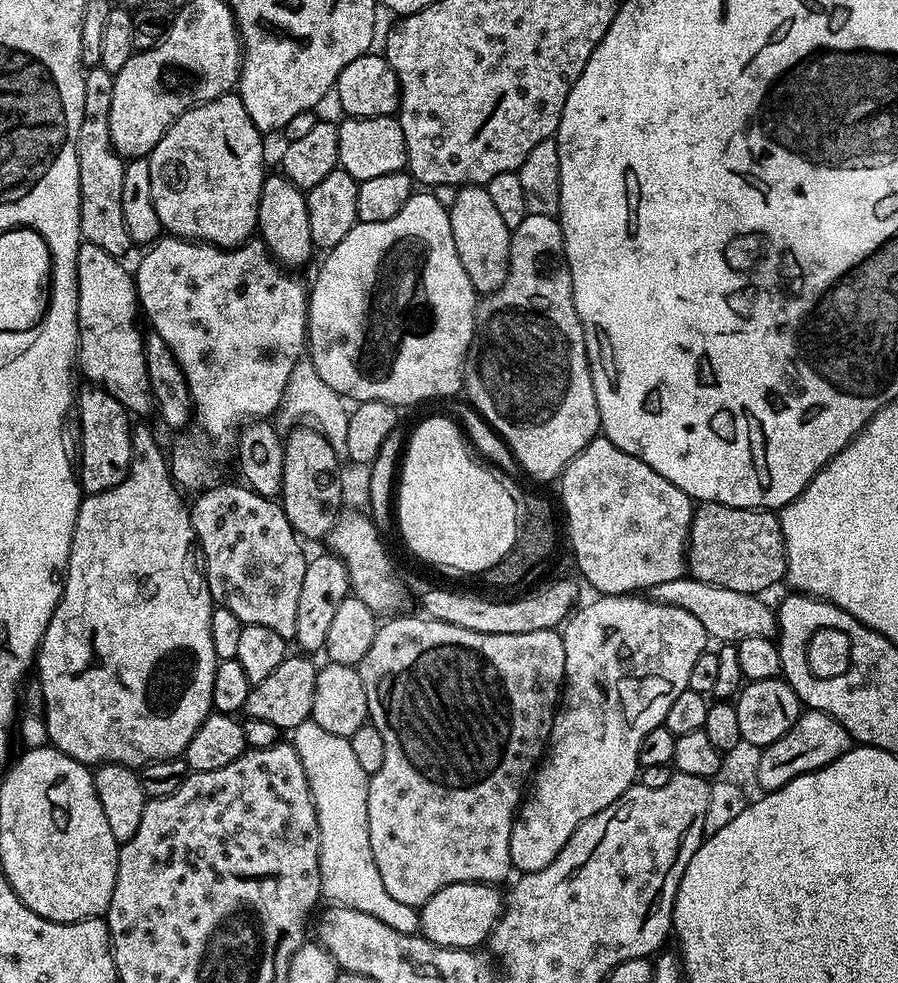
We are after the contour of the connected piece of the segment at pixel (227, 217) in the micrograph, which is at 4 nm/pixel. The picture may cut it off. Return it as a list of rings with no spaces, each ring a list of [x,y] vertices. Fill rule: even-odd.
[[[229,94],[219,96],[216,100],[211,100],[205,104],[197,104],[195,108],[186,110],[179,118],[173,122],[166,130],[166,134],[152,148],[150,155],[147,157],[150,166],[150,198],[154,202],[154,210],[160,219],[161,229],[165,233],[173,236],[179,236],[181,240],[190,240],[202,244],[214,244],[217,248],[239,248],[242,244],[247,244],[253,239],[258,225],[258,202],[260,201],[260,191],[264,185],[266,169],[264,169],[264,144],[262,134],[254,126],[250,114],[246,114],[244,103],[240,101],[239,95]]]

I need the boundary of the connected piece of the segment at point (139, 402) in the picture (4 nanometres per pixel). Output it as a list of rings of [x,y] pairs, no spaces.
[[[81,243],[76,255],[76,282],[78,290],[78,368],[84,371],[84,380],[99,384],[129,413],[152,412],[154,401],[150,388],[150,378],[146,372],[146,354],[144,353],[144,332],[136,329],[136,316],[141,315],[140,301],[136,298],[136,282],[131,271],[123,268],[117,257],[98,250],[98,246]]]

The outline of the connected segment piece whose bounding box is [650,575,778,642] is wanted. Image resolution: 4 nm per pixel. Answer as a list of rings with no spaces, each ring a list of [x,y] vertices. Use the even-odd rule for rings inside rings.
[[[682,575],[674,578],[674,582],[658,582],[658,586],[650,589],[650,596],[659,604],[678,606],[694,614],[694,618],[702,622],[713,641],[739,642],[742,638],[775,637],[778,632],[778,616],[773,605],[771,608],[766,601],[760,600],[764,598],[751,592],[726,590],[722,586],[714,586]]]

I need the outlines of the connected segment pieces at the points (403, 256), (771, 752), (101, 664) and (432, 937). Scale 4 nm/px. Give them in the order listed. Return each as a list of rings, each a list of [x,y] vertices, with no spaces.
[[[417,191],[394,214],[394,218],[386,218],[386,222],[370,222],[369,224],[357,223],[338,242],[338,246],[327,249],[324,261],[316,272],[316,281],[310,284],[308,294],[308,342],[307,355],[312,360],[314,367],[322,381],[330,389],[337,392],[348,402],[361,400],[377,400],[387,404],[403,406],[403,404],[420,404],[423,400],[436,400],[439,396],[452,396],[464,387],[464,365],[470,355],[472,341],[476,335],[476,322],[478,319],[478,293],[476,287],[470,282],[466,270],[462,270],[462,258],[458,258],[458,250],[454,246],[454,234],[450,234],[450,218],[448,209],[443,208],[434,198],[431,191]]]
[[[811,710],[801,711],[800,717],[794,722],[792,729],[778,742],[768,744],[762,749],[761,761],[758,762],[758,782],[765,790],[786,786],[794,778],[807,772],[824,768],[830,762],[842,758],[854,747],[850,733],[830,714],[822,714]]]
[[[137,423],[132,429],[132,465],[128,477],[118,486],[105,492],[85,495],[80,501],[76,529],[72,535],[72,549],[68,555],[68,567],[63,577],[64,590],[46,626],[44,636],[40,639],[34,668],[35,671],[40,671],[40,688],[44,691],[45,704],[42,719],[48,727],[51,747],[83,764],[124,764],[128,768],[139,769],[151,760],[169,760],[172,756],[180,756],[186,750],[190,738],[194,738],[200,723],[213,711],[212,691],[218,663],[214,654],[214,638],[210,638],[210,618],[214,601],[208,589],[208,577],[204,574],[197,549],[194,547],[192,518],[186,504],[180,501],[179,495],[181,496],[181,493],[172,479],[165,449],[164,452],[160,449],[155,434],[146,425]]]
[[[451,884],[438,890],[438,894],[431,896],[419,909],[419,935],[443,948],[479,949],[492,935],[492,927],[500,918],[502,911],[502,892],[499,892],[500,890],[499,887],[490,884]]]

